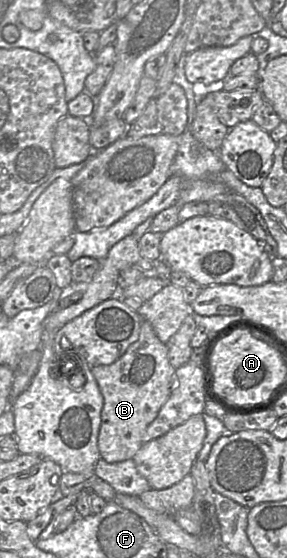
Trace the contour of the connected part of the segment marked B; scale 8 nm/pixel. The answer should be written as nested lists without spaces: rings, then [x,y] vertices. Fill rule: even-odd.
[[[142,320],[138,340],[132,343],[122,356],[110,365],[93,366],[91,371],[104,398],[98,436],[100,457],[107,463],[133,459],[143,445],[142,437],[147,427],[157,417],[174,387],[176,369],[169,362],[167,346],[157,337],[152,325]]]

